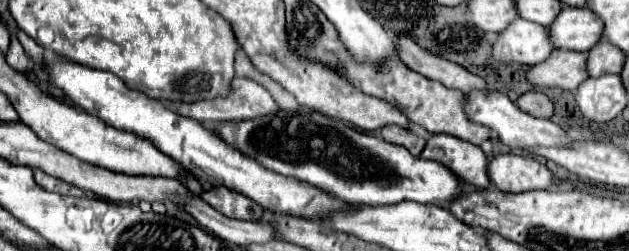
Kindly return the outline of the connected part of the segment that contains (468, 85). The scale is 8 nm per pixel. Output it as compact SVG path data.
M410 35L396 37L396 55L402 59L404 65L414 69L416 73L420 73L428 79L440 81L448 89L460 89L466 93L470 89L484 89L486 87L484 79L466 71L458 63L452 63L448 59L440 59L438 55L424 51L420 45L416 45L416 41Z

